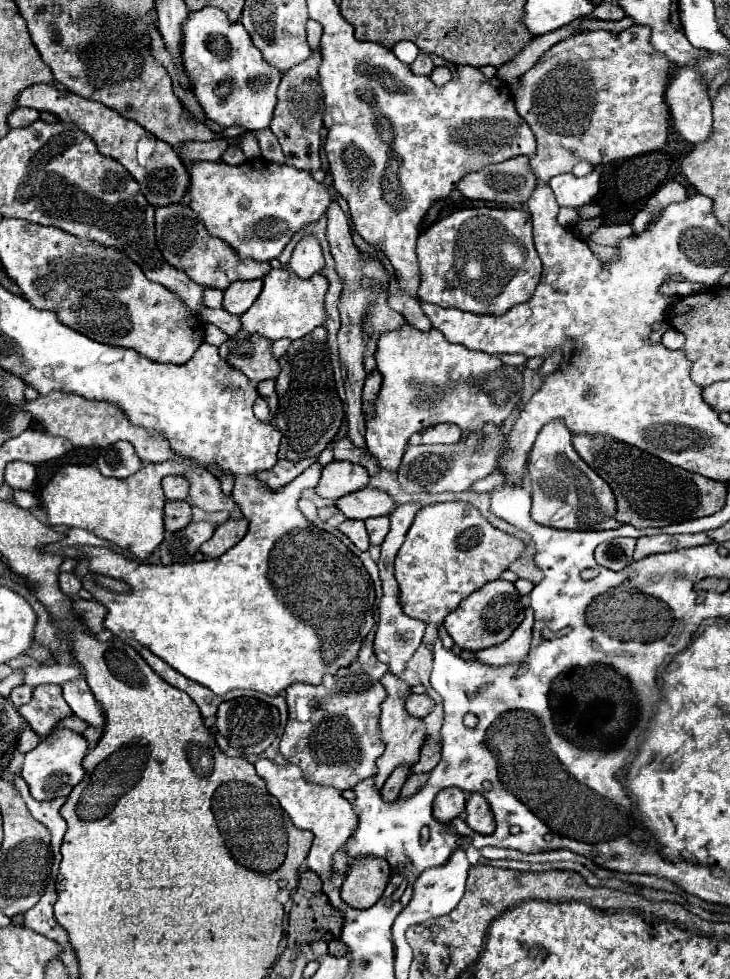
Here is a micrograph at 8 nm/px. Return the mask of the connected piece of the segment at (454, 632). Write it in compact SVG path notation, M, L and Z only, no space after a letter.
M498 578L496 582L488 582L484 588L474 592L460 604L460 608L448 614L444 620L444 628L452 636L456 646L464 650L482 650L510 638L510 634L514 632L514 628L518 628L522 618L524 618L524 606L520 594L516 592L512 582Z

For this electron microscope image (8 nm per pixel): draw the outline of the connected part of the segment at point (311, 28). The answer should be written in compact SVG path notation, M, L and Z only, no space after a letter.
M308 20L306 24L306 32L308 32L308 44L318 50L318 44L320 44L320 34L322 34L322 26L314 20Z

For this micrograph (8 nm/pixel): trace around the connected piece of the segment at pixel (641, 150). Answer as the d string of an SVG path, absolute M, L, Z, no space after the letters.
M640 24L622 30L618 36L606 30L576 32L544 52L542 58L520 78L520 84L514 90L516 112L528 122L536 136L538 150L532 156L530 166L538 180L548 182L548 178L570 172L580 160L598 166L660 150L666 144L670 122L670 110L666 104L670 66L670 60L652 48L650 28Z

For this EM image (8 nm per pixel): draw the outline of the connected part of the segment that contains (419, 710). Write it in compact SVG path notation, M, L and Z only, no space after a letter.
M410 694L410 698L406 700L406 710L418 718L424 718L428 712L432 712L432 708L434 700L428 694Z

